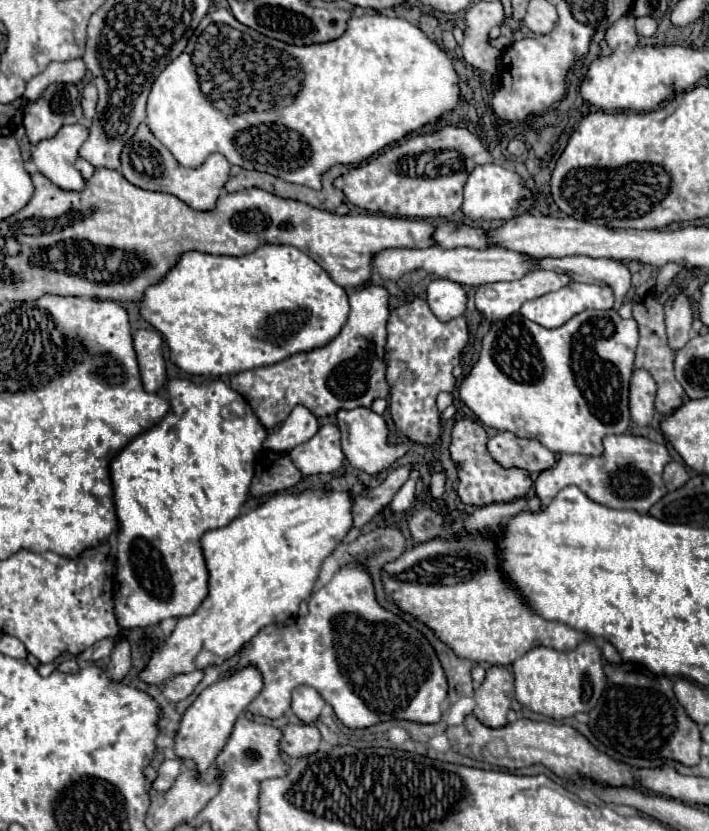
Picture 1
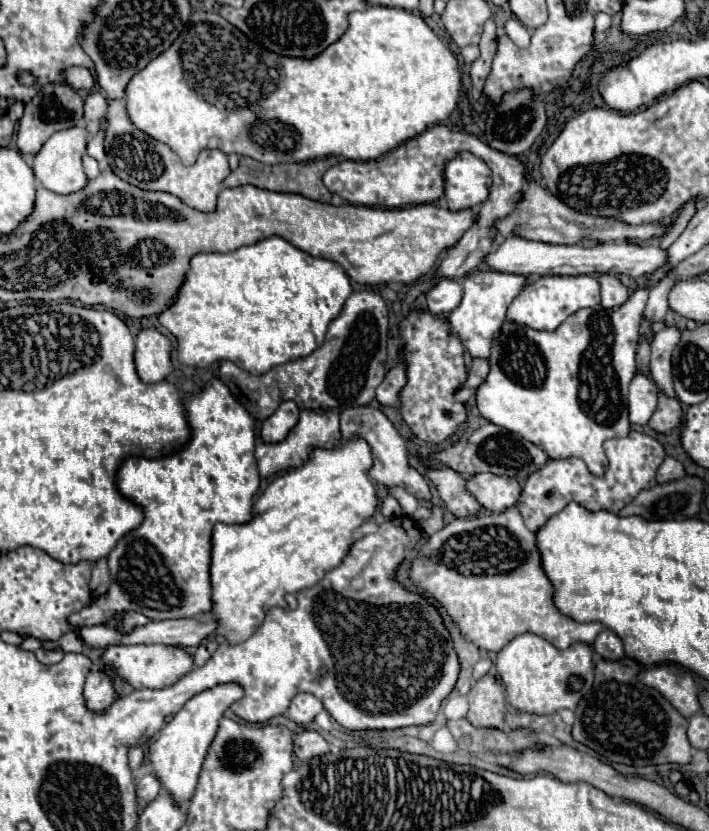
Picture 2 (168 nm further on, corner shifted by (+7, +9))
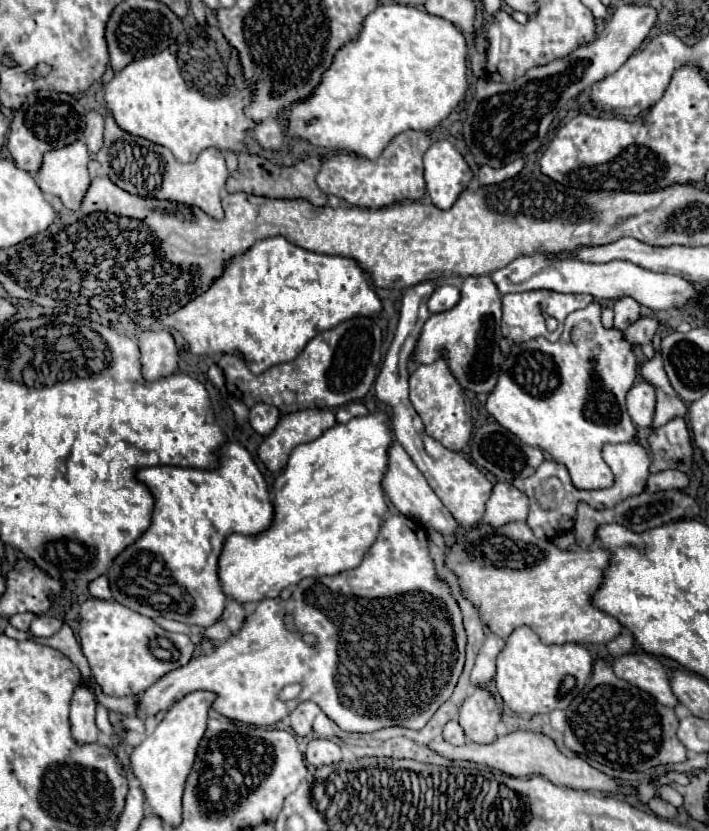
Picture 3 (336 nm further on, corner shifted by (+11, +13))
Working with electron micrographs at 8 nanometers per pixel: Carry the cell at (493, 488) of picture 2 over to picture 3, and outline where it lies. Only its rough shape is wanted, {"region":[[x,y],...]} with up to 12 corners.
{"region":[[496,482],[486,502],[488,524],[524,522],[528,496]]}

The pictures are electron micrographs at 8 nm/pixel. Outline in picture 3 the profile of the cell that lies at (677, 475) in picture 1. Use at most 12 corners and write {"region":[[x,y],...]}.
{"region":[[680,470],[650,474],[648,492],[688,486],[688,476]]}

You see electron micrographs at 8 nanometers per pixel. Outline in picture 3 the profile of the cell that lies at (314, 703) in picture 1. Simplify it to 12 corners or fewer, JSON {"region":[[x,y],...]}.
{"region":[[300,702],[290,714],[298,736],[312,732],[312,720],[320,712],[314,702]]}

